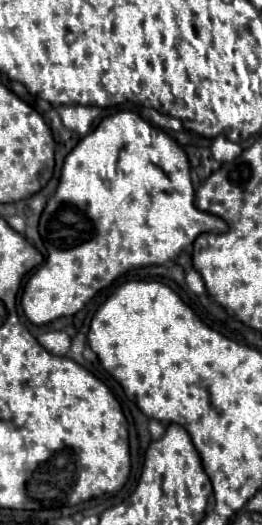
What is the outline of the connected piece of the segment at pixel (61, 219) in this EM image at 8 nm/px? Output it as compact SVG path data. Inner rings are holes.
M133 111L105 117L93 133L83 137L65 157L57 191L41 213L39 235L47 249L47 261L31 275L23 289L21 307L27 319L33 325L47 325L57 317L75 315L95 293L109 287L123 273L177 259L201 233L225 233L229 227L223 219L195 207L189 171L185 151L163 129L153 127Z

